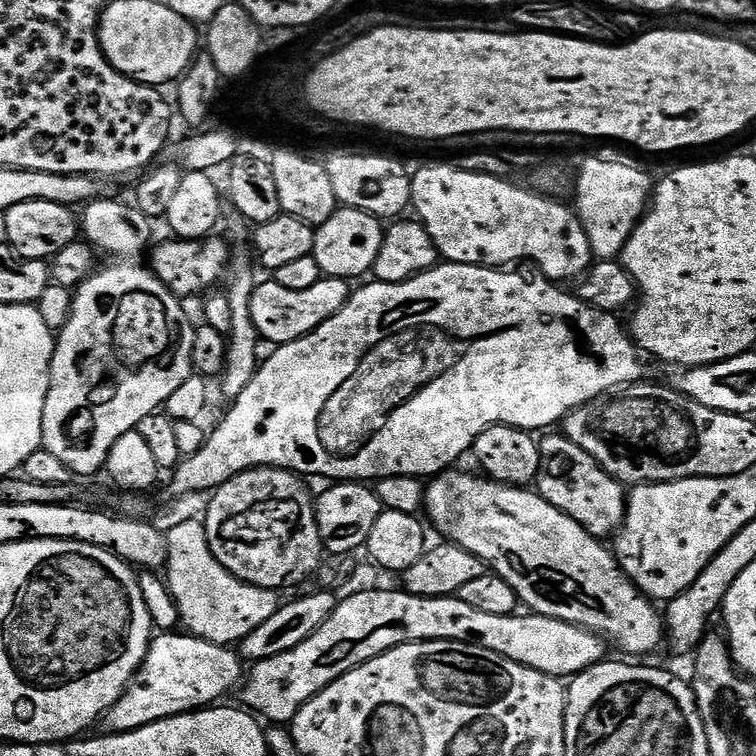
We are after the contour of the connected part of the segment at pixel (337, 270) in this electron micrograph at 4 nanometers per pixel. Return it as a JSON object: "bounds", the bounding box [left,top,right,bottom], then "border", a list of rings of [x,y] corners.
{"bounds":[311,207,385,281],"border":[[[337,207],[332,217],[316,228],[316,241],[311,256],[318,262],[320,271],[325,277],[355,281],[355,276],[364,276],[367,272],[369,275],[375,269],[385,231],[385,225],[368,212],[357,208]]]}

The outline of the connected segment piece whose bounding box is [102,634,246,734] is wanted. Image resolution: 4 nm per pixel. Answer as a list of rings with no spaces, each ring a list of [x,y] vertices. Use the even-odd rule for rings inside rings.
[[[160,634],[153,639],[151,647],[148,648],[146,658],[142,662],[139,672],[136,673],[136,679],[128,685],[127,690],[122,694],[122,698],[114,707],[104,713],[102,717],[102,724],[108,727],[105,729],[109,733],[133,732],[139,728],[146,727],[147,724],[164,720],[167,716],[182,716],[186,712],[203,710],[223,701],[220,699],[232,687],[235,689],[241,683],[246,668],[243,668],[245,665],[242,663],[241,657],[231,647],[215,644],[209,640],[201,640],[200,637],[191,634],[178,635]]]

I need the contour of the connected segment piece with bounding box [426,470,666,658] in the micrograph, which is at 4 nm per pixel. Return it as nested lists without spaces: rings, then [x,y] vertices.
[[[449,470],[433,479],[426,488],[426,513],[432,519],[432,524],[441,532],[445,541],[462,546],[462,550],[470,550],[470,554],[474,554],[487,566],[495,575],[502,577],[506,582],[510,582],[510,586],[516,592],[516,599],[521,605],[524,604],[525,609],[531,610],[538,616],[549,616],[555,620],[562,622],[570,622],[579,628],[585,628],[591,632],[597,633],[604,637],[605,641],[617,644],[622,651],[625,652],[625,657],[640,658],[636,656],[648,656],[661,643],[666,640],[666,624],[662,619],[660,612],[655,603],[649,600],[643,592],[639,591],[631,578],[624,573],[620,563],[615,558],[611,547],[603,548],[601,541],[597,537],[591,536],[583,526],[578,522],[574,522],[574,518],[570,518],[566,514],[562,514],[562,510],[558,510],[554,506],[550,506],[550,502],[546,502],[539,494],[539,491],[529,490],[527,487],[513,488],[510,484],[499,484],[497,480],[489,480],[483,475],[475,474],[476,476],[467,476],[464,472],[456,472],[457,470]]]

